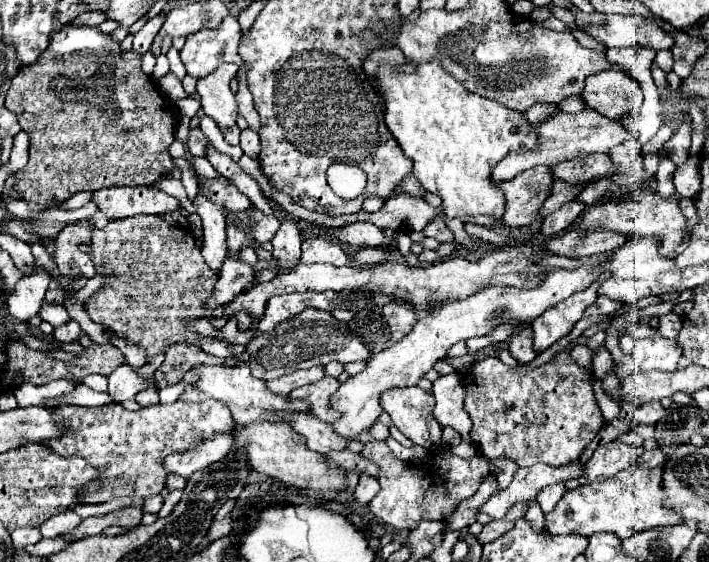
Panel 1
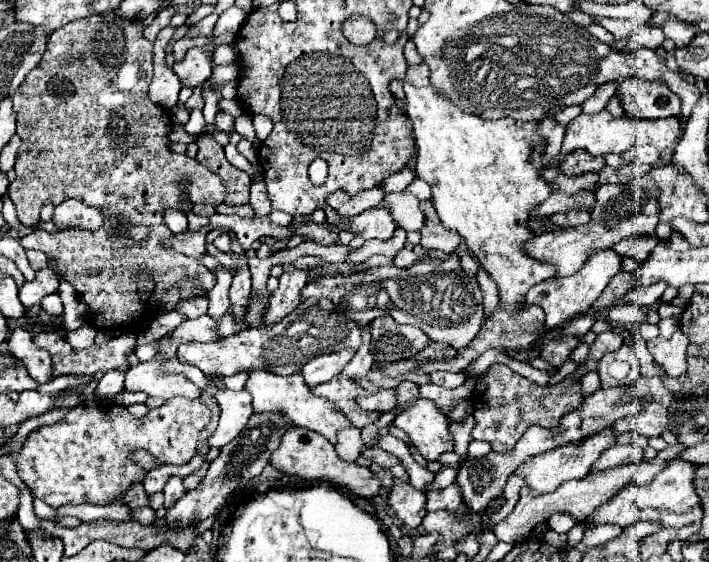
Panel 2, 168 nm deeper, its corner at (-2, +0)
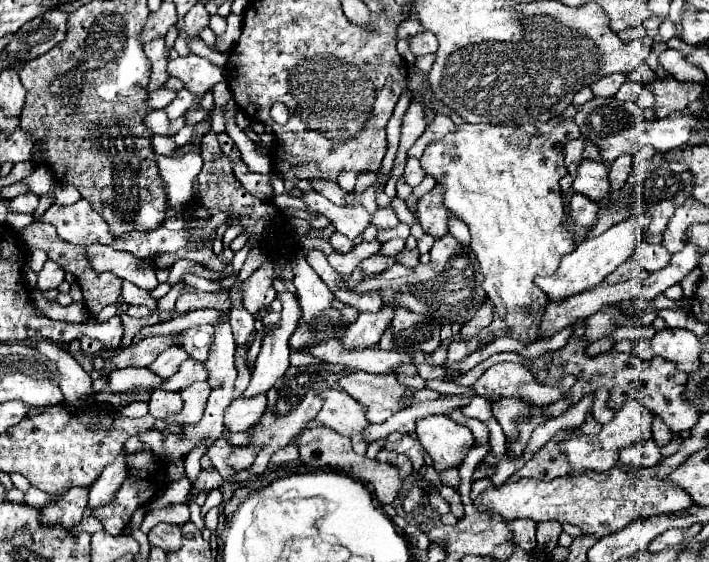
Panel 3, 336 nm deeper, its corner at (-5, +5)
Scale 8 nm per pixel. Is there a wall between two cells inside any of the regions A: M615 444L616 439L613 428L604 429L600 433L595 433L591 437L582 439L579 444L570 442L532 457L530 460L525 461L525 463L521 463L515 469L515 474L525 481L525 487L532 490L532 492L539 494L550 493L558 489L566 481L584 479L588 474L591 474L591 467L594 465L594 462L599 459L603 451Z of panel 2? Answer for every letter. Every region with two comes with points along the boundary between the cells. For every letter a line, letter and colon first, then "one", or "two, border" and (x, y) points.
A: one

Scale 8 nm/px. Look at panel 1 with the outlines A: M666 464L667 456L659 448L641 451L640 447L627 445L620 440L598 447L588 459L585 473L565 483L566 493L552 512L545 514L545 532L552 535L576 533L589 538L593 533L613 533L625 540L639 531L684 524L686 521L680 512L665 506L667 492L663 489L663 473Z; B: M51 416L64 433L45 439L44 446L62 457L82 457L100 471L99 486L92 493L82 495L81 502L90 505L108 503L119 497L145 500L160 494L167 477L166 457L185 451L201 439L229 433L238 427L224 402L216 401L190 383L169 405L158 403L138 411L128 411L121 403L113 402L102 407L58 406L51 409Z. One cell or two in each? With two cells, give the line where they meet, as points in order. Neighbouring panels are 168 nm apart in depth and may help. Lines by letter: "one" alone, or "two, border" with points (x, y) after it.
A: two, border (640, 450), (626, 468), (612, 476), (597, 479), (588, 484), (567, 490)
B: one

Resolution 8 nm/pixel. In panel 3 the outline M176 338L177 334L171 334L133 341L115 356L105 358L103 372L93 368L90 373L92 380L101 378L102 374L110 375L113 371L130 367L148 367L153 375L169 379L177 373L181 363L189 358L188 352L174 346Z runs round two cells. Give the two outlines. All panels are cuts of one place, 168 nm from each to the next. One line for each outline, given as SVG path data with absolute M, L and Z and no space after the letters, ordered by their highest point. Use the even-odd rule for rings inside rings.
M171 334L133 341L130 346L121 349L115 356L105 358L103 372L98 372L93 368L90 373L92 380L101 378L102 374L110 375L113 371L123 368L147 368L157 356L160 356L161 352L174 345L176 338L177 334Z
M172 345L167 350L161 352L160 356L157 356L148 368L153 372L153 375L169 379L177 373L181 363L188 358L188 352L178 346Z

